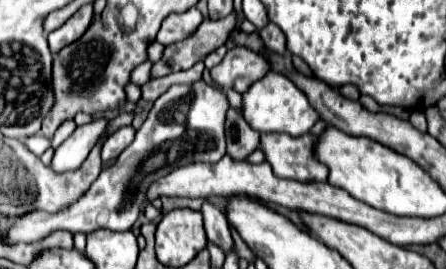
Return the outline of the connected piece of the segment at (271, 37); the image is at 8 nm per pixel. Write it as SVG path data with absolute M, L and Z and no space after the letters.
M267 23L267 25L259 31L259 37L261 37L263 45L267 47L267 51L279 53L279 55L285 53L285 35L283 35L283 31L281 31L275 23Z

